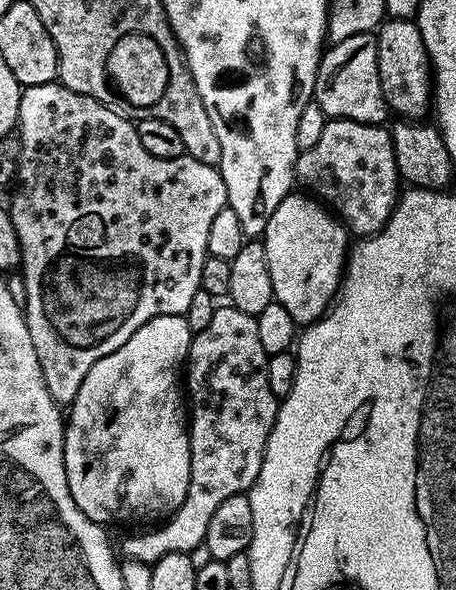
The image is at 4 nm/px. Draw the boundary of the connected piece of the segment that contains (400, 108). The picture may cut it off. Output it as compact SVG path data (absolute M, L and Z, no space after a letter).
M385 20L375 34L378 75L389 110L400 119L420 119L434 101L434 78L428 52L415 20Z

